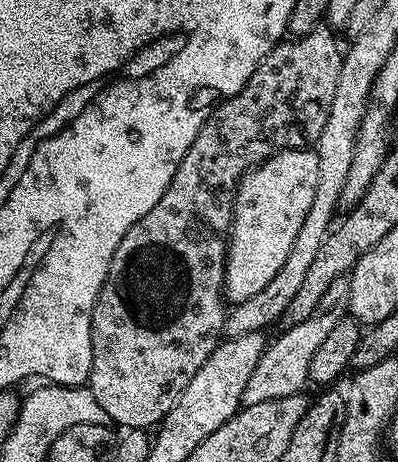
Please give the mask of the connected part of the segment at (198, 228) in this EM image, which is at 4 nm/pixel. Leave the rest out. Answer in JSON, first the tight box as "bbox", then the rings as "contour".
{"bbox":[86,27,344,431],"contour":[[[321,27],[301,37],[281,40],[279,45],[274,46],[266,55],[266,59],[262,59],[262,63],[258,63],[258,67],[254,71],[254,75],[250,75],[246,87],[242,87],[242,91],[238,91],[238,95],[221,101],[213,109],[212,114],[206,119],[202,131],[198,131],[194,143],[190,143],[190,151],[186,151],[182,163],[178,163],[178,171],[174,171],[174,179],[170,179],[170,187],[166,191],[166,195],[162,195],[162,199],[158,199],[158,203],[154,203],[154,207],[150,207],[150,211],[146,211],[146,215],[142,215],[142,219],[138,219],[138,223],[134,223],[134,227],[130,227],[130,231],[126,231],[122,243],[118,243],[118,251],[114,251],[114,259],[110,259],[110,271],[104,280],[104,286],[100,288],[100,294],[94,303],[94,311],[92,312],[92,370],[86,382],[87,387],[92,390],[94,399],[98,401],[98,405],[106,411],[110,421],[117,426],[120,424],[120,427],[124,429],[145,431],[151,430],[151,425],[152,428],[159,426],[170,411],[170,407],[174,407],[178,395],[182,395],[182,391],[186,391],[186,383],[190,383],[190,379],[194,379],[194,375],[198,375],[198,367],[202,367],[202,363],[206,363],[206,359],[210,359],[210,355],[224,337],[226,316],[226,301],[222,296],[224,292],[224,263],[228,251],[228,239],[232,232],[232,202],[236,186],[240,184],[240,179],[245,173],[250,172],[257,165],[261,165],[276,153],[287,149],[307,149],[315,146],[316,141],[322,135],[322,127],[326,127],[326,119],[330,115],[330,107],[334,103],[334,91],[338,91],[338,75],[342,75],[344,55],[342,45],[336,42],[335,36],[337,37],[337,34],[331,28]]]}

